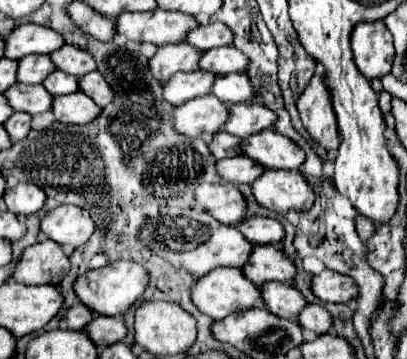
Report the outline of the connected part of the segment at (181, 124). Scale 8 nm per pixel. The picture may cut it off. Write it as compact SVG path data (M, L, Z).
M205 94L175 108L173 128L189 138L201 136L211 140L211 136L215 136L215 132L219 132L227 122L227 112L227 104L223 104L217 96Z

